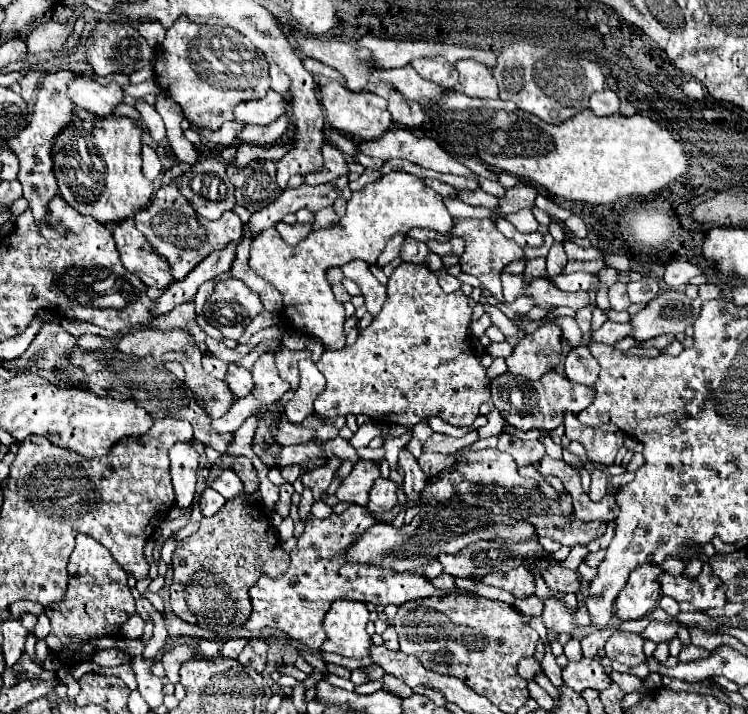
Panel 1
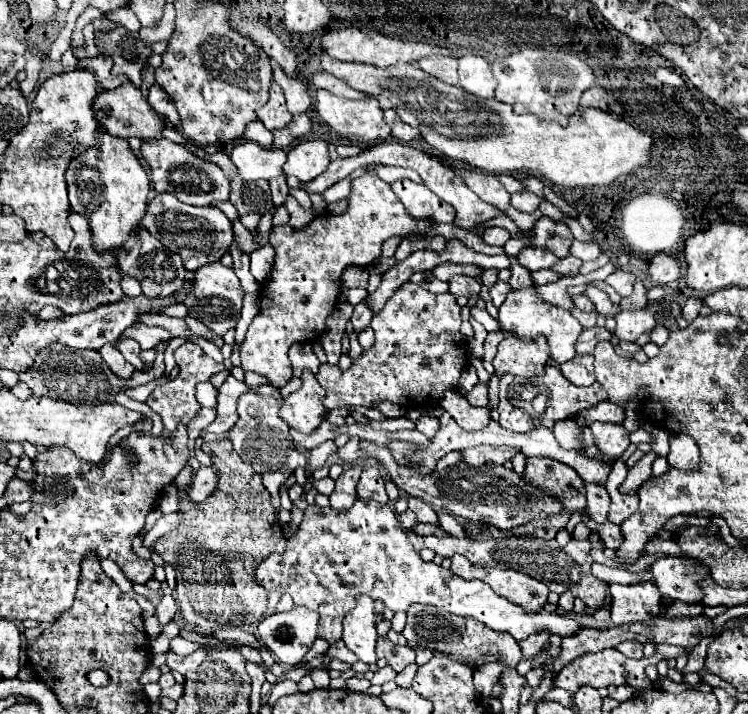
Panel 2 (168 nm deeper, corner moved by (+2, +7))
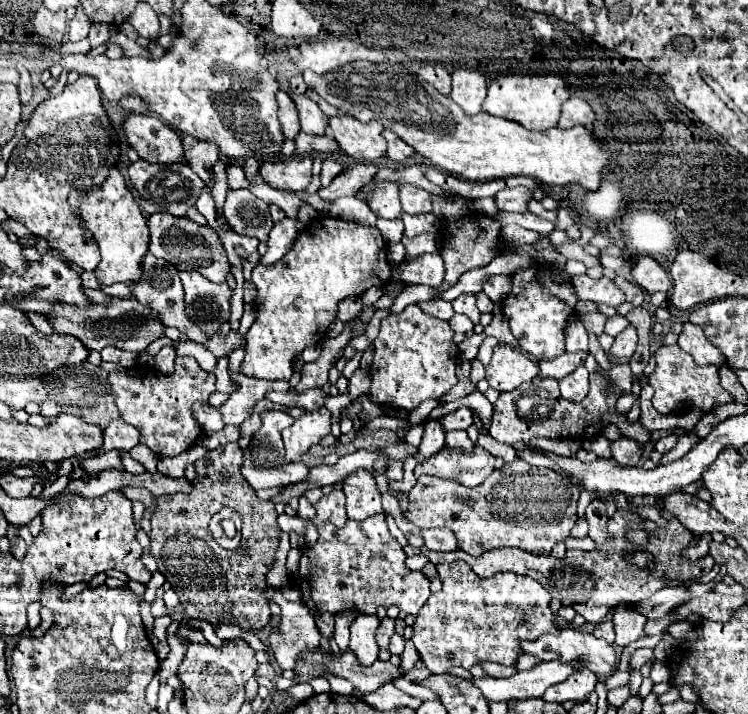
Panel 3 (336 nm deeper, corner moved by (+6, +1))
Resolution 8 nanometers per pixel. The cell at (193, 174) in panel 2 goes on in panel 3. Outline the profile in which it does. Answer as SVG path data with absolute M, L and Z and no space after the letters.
M137 160L129 166L127 174L131 178L133 190L137 190L139 194L137 204L141 206L141 212L145 216L151 216L157 212L165 212L171 216L185 216L187 208L197 202L199 194L205 188L203 180L189 168L189 164L187 166L157 166L145 160Z

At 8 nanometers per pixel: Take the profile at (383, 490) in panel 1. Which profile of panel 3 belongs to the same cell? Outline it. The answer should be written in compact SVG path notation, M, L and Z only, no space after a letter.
M357 470L343 480L343 492L347 496L347 516L351 520L365 520L382 513L381 493L375 478L367 470Z

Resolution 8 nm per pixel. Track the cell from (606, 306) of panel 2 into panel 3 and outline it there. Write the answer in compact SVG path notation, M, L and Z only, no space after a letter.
M613 316L613 318L609 318L607 324L605 324L605 332L607 332L609 336L617 336L617 334L621 334L627 326L629 326L629 322L627 322L625 316Z

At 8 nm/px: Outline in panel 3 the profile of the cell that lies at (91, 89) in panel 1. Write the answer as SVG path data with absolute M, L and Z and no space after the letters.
M131 114L125 120L125 132L131 148L151 164L181 164L185 160L185 148L175 130L157 118Z

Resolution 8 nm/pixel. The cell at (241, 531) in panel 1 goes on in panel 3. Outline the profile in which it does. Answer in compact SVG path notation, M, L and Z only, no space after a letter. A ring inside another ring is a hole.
M225 444L219 446L217 450L211 450L205 458L195 462L197 476L191 482L193 488L189 494L177 492L173 496L159 496L155 500L153 516L151 516L151 552L159 564L159 572L165 576L165 580L173 586L177 592L181 604L185 606L187 614L199 620L207 620L209 624L235 624L245 630L259 630L269 626L271 622L271 612L269 612L269 602L263 598L265 594L265 576L275 564L275 552L279 548L279 538L281 538L281 528L277 524L277 512L271 502L259 500L255 490L247 486L247 480L241 474L241 464L243 464L243 450L239 444ZM221 508L233 508L241 518L243 518L243 528L241 528L241 544L249 548L249 554L241 554L239 550L229 552L223 550L211 536L209 530L209 520L215 512Z

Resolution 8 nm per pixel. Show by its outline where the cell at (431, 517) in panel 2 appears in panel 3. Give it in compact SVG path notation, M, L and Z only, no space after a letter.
M449 528L423 530L423 538L425 538L425 546L429 550L437 550L437 552L455 552L455 550L459 550L457 538Z

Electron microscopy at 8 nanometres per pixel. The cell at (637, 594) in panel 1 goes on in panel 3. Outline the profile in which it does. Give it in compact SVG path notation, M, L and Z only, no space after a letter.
M621 604L617 606L615 610L615 616L613 616L613 628L615 628L615 634L617 634L617 640L615 640L615 646L627 646L629 642L635 642L639 638L643 638L643 624L647 622L645 616L641 614L635 614L635 612L629 612L627 610L627 604Z

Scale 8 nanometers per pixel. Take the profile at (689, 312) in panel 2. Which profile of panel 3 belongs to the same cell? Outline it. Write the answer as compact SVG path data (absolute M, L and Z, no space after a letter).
M685 322L683 332L679 334L679 342L677 342L687 354L693 356L693 360L699 366L721 366L727 360L723 358L723 354L711 344L707 342L703 330L699 330L695 324Z

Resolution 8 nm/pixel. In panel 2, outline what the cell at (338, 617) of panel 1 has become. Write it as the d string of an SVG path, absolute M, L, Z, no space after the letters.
M359 596L353 610L343 618L343 642L365 664L375 664L375 608L369 596Z

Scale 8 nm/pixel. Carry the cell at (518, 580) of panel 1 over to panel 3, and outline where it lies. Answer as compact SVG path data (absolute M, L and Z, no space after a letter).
M455 560L451 564L443 562L437 564L437 574L443 582L441 594L431 594L425 606L415 616L413 624L413 644L425 662L425 666L433 674L445 674L451 666L461 666L469 670L471 666L479 664L481 660L497 662L503 666L517 664L519 656L523 654L519 642L521 640L537 640L539 634L559 634L555 626L555 614L551 612L551 596L549 592L529 576L517 576L513 572L499 572L491 578L479 578L467 562Z

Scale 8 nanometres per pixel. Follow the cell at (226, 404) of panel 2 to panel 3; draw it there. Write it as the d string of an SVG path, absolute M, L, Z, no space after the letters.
M236 372L229 374L233 380L239 382L239 388L221 406L221 414L223 414L225 424L239 426L243 420L247 420L252 415L254 404L265 396L267 390L285 392L291 388L291 384L286 381L250 378Z

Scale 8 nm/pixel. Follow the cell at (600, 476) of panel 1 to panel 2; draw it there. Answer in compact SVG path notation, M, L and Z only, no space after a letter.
M587 484L587 512L595 522L607 522L607 512L609 512L609 494L605 486L601 484Z

